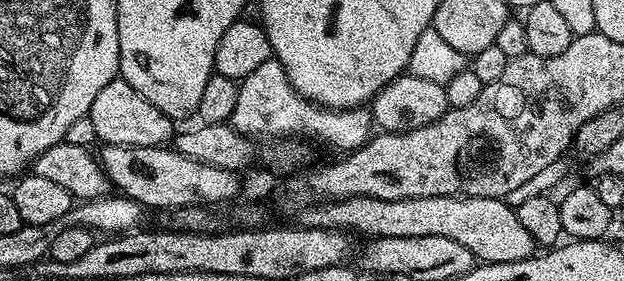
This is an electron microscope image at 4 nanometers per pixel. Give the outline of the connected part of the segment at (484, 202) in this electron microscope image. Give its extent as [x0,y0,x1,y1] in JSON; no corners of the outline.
[387,196,537,264]

